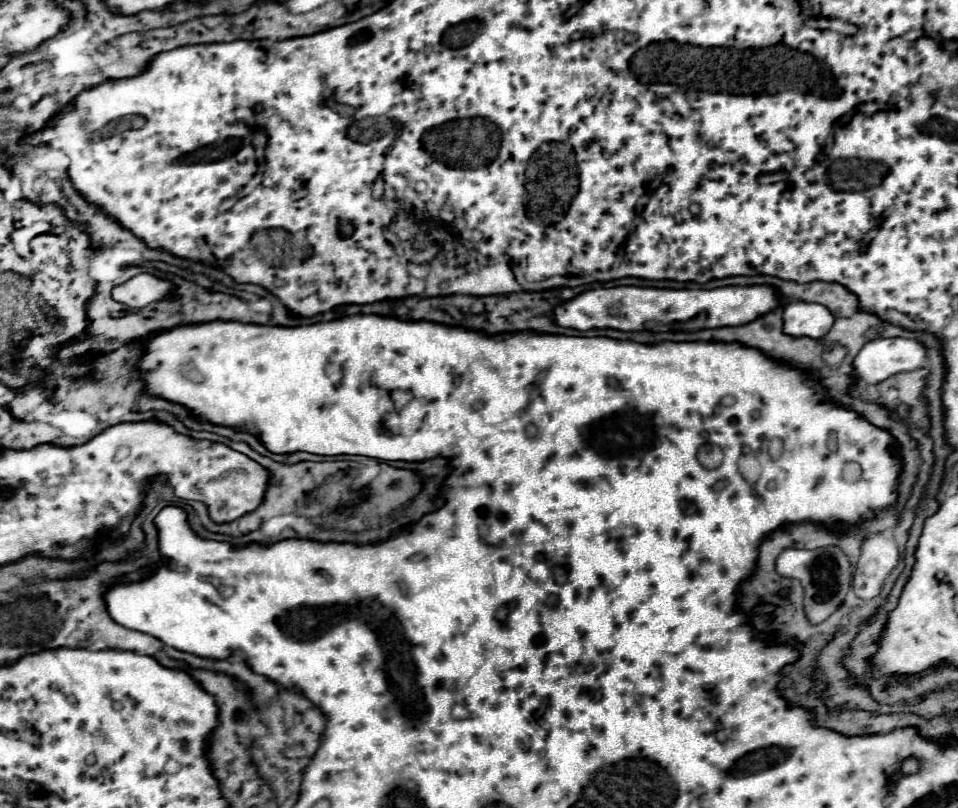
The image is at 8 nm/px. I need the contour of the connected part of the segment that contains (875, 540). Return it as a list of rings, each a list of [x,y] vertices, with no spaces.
[[[874,533],[864,539],[862,555],[856,565],[854,591],[862,599],[872,599],[880,593],[884,579],[898,563],[898,547],[886,533]]]

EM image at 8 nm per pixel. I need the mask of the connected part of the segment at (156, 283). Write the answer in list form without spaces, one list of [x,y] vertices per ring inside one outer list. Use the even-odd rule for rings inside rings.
[[[140,273],[112,289],[114,301],[122,301],[122,305],[132,309],[142,309],[148,303],[166,297],[168,293],[170,293],[170,283],[150,273]]]

